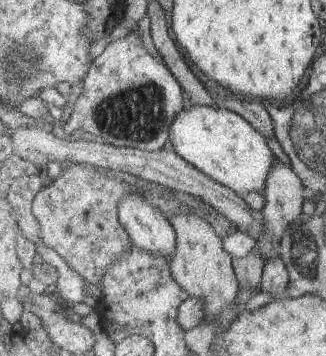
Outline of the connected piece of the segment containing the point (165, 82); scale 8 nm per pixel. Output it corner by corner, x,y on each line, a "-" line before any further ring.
135,31
109,43
104,51
92,61
84,81
83,92
75,100
73,114
63,128
67,135
73,133
75,129
83,129
92,135
101,137
108,144
148,152
161,151
167,145
175,118
183,109
183,88
178,78
165,65
163,57
161,55
153,57
143,47
141,38

